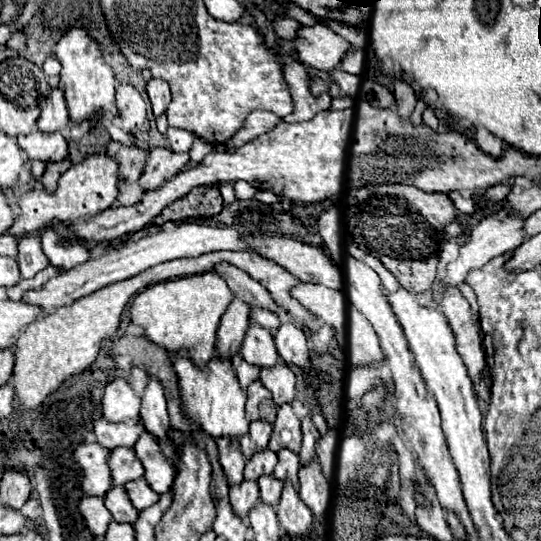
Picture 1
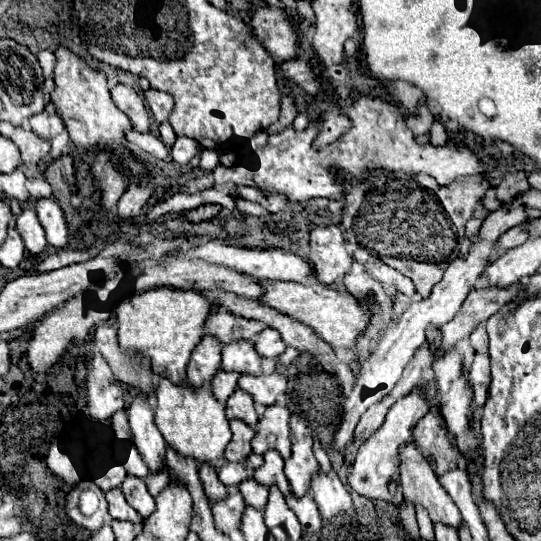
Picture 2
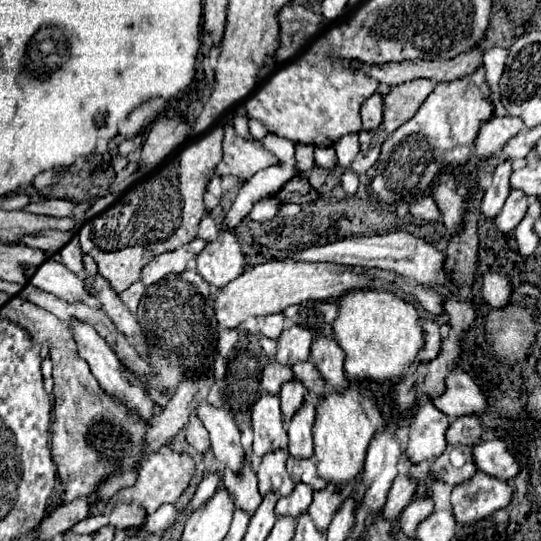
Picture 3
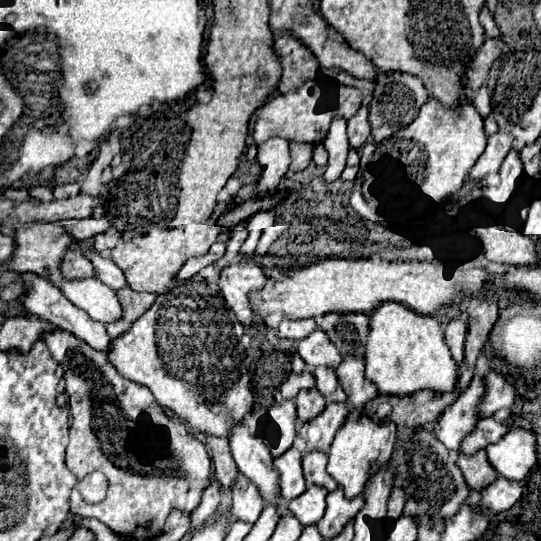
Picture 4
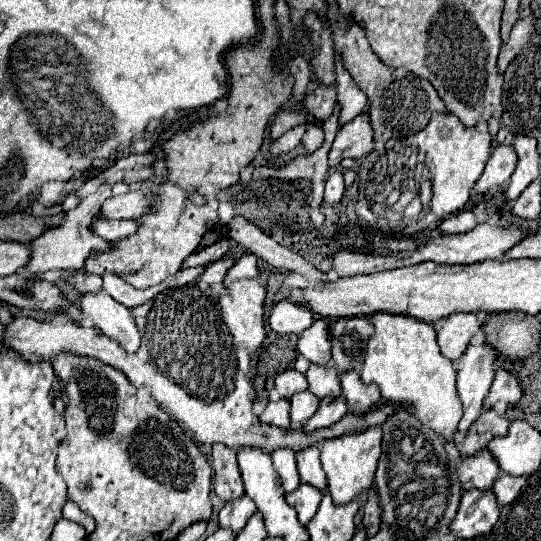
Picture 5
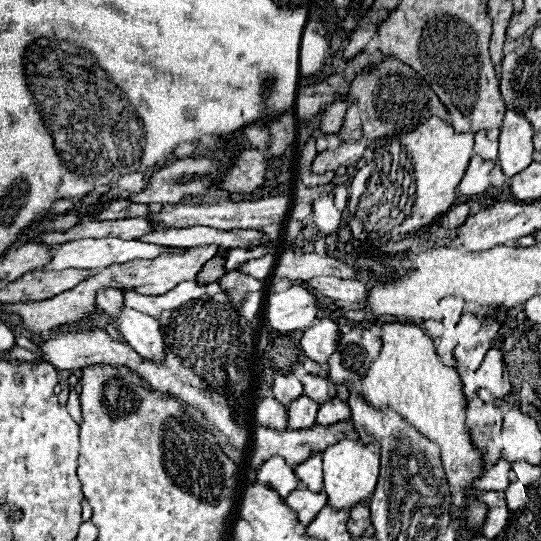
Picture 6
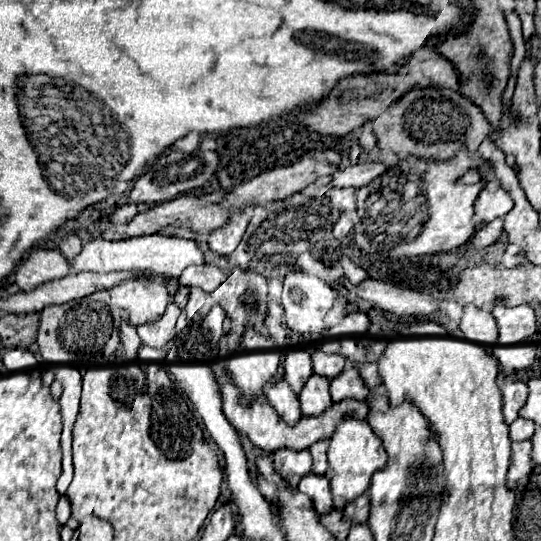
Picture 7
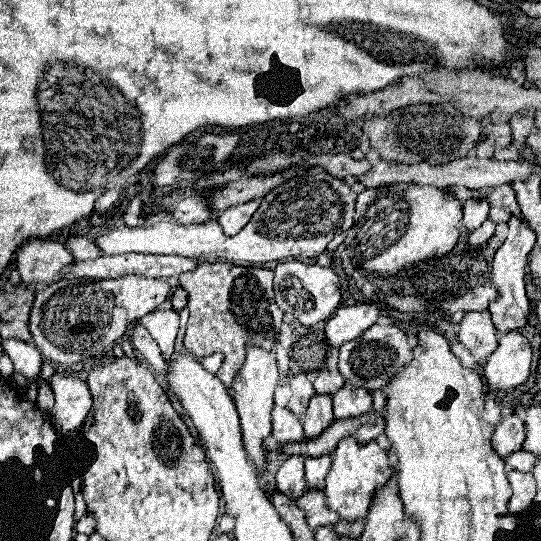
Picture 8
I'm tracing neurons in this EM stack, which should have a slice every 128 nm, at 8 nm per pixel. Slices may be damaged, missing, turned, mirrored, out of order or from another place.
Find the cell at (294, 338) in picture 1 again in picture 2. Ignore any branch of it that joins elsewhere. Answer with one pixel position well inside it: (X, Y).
(267, 342)

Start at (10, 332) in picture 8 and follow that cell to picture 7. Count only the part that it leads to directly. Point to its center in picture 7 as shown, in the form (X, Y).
(14, 331)

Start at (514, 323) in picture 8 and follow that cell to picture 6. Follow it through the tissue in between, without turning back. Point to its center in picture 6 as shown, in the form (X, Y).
(469, 343)

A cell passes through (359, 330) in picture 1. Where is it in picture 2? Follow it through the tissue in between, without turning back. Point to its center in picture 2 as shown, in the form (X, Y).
(336, 317)

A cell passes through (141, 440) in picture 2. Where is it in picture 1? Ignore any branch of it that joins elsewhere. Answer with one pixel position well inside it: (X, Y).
(152, 409)

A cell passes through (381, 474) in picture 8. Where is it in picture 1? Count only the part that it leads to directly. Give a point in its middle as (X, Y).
(212, 399)

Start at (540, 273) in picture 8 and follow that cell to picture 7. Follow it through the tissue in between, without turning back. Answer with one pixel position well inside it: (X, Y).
(523, 224)

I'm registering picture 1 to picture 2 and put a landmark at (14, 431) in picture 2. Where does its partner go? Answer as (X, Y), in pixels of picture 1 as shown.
(7, 437)

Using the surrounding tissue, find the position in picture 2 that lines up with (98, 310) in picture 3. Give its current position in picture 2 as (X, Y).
(440, 316)

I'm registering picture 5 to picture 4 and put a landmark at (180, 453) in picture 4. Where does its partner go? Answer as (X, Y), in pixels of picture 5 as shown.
(171, 453)

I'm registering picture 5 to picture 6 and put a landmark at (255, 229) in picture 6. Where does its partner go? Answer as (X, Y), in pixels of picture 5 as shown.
(230, 215)

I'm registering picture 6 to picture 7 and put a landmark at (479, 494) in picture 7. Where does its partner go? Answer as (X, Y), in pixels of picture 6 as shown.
(466, 539)

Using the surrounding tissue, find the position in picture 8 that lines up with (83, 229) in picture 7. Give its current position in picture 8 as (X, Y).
(82, 218)

